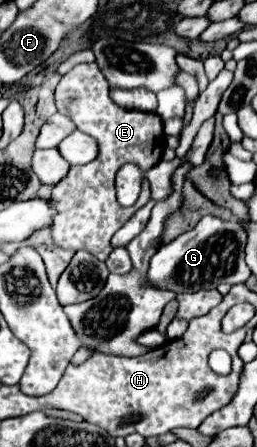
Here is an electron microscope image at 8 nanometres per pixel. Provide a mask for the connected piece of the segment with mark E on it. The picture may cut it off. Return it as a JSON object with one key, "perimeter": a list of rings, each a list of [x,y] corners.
{"perimeter":[[[97,63],[75,65],[67,75],[63,75],[55,89],[55,105],[59,113],[71,117],[79,131],[95,137],[99,155],[87,165],[71,167],[67,177],[53,187],[53,197],[49,201],[51,209],[55,209],[51,221],[51,237],[61,249],[85,249],[99,261],[105,261],[113,249],[111,237],[115,235],[115,231],[121,229],[121,225],[151,197],[149,181],[143,179],[137,203],[133,207],[121,207],[115,197],[115,175],[125,163],[155,165],[157,161],[161,161],[165,149],[163,121],[157,113],[131,111],[113,103],[113,99],[109,97],[107,79],[103,77]]]}

